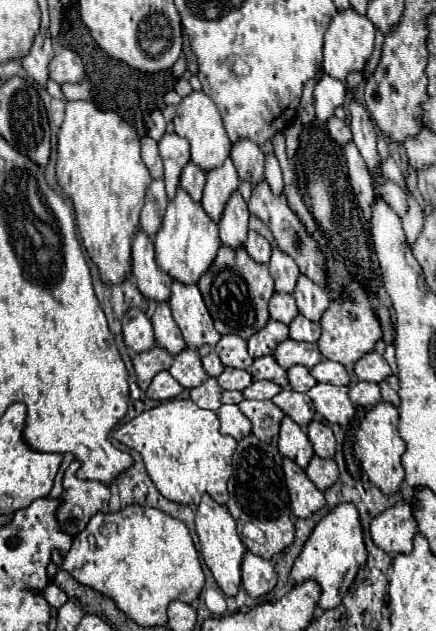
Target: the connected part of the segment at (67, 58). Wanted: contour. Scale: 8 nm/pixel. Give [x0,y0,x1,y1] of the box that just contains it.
[50,48,86,84]

